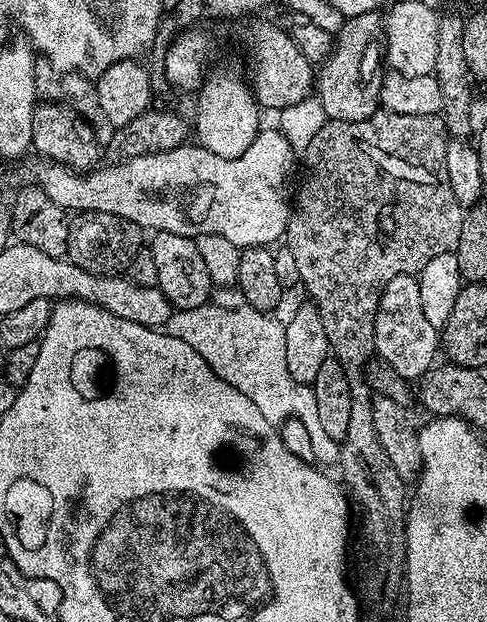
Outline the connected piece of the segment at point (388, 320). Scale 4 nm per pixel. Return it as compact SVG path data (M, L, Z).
M414 275L393 277L393 281L389 281L389 285L385 285L381 293L379 308L375 314L375 355L385 360L393 369L397 369L402 379L417 381L425 372L436 366L435 354L438 356L440 351L440 332L433 325L429 325L425 312L421 310L421 285L418 278Z

